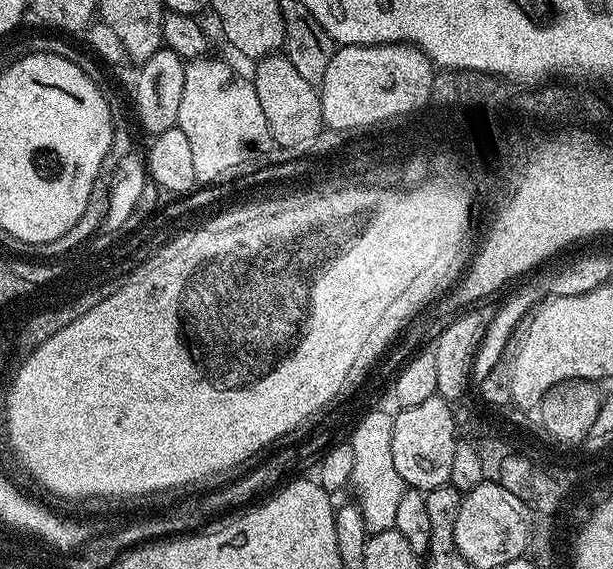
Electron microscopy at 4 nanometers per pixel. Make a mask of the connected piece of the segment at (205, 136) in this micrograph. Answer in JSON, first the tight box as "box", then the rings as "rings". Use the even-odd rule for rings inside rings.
{"box":[178,55,272,183],"rings":[[[211,55],[188,60],[184,71],[184,97],[181,99],[178,129],[189,139],[193,150],[193,168],[199,181],[219,183],[230,169],[239,169],[250,157],[255,157],[266,145],[272,144],[269,123],[265,123],[265,111],[257,100],[257,91],[250,80],[235,77],[235,73],[223,61],[214,61]]]}

